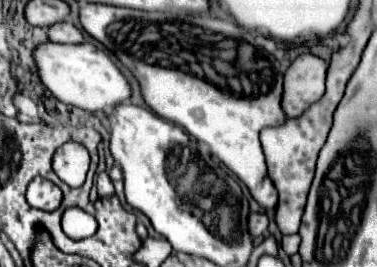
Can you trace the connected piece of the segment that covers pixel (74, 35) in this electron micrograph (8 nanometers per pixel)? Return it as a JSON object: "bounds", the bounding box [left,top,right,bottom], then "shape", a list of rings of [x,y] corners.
{"bounds":[48,22,82,44],"shape":[[[58,22],[48,28],[48,38],[60,44],[82,44],[82,32],[72,22]]]}

